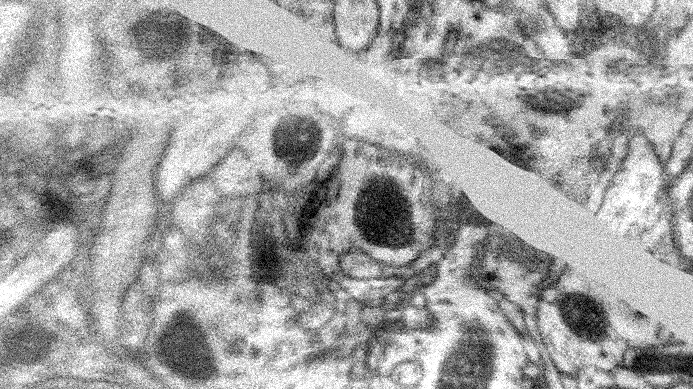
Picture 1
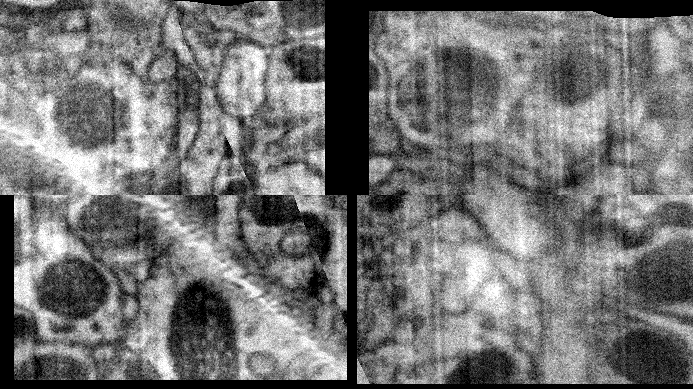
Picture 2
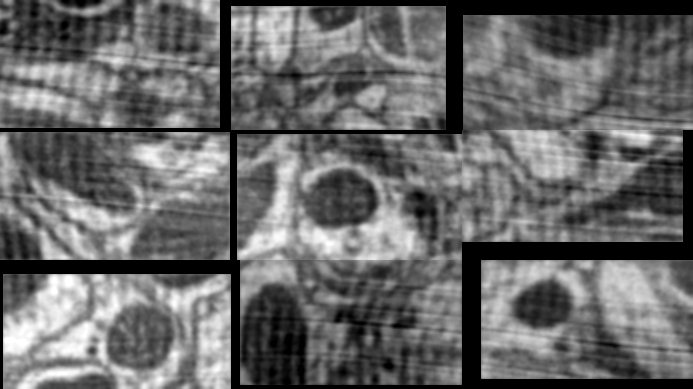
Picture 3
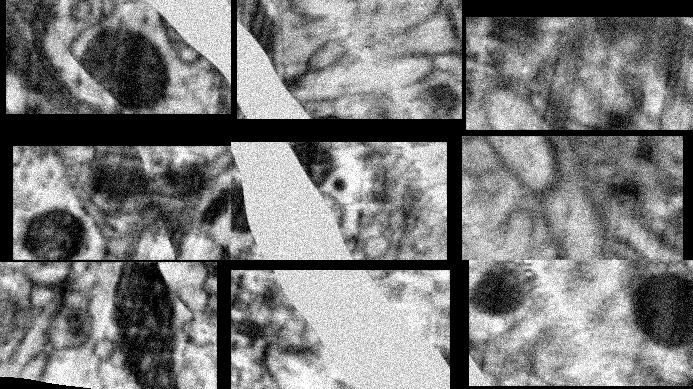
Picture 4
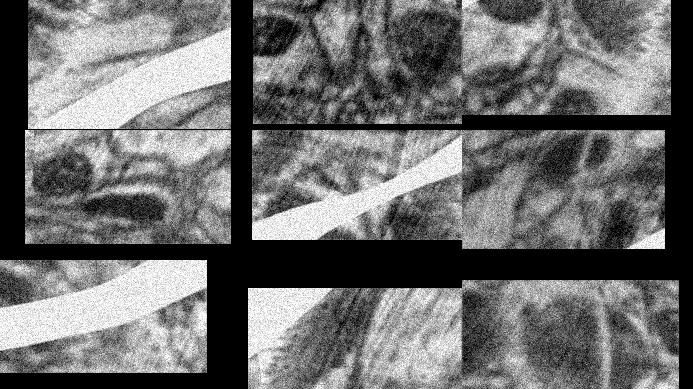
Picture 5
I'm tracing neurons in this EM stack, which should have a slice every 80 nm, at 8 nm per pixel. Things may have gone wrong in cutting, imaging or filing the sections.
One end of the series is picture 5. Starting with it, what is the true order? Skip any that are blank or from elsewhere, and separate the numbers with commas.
5, 3, 2, 4, 1

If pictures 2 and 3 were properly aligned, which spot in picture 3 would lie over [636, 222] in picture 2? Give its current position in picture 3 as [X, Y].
[641, 135]

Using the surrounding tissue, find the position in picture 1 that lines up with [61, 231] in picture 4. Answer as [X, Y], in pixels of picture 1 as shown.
[577, 312]

